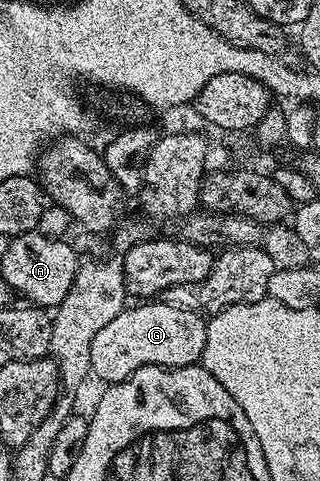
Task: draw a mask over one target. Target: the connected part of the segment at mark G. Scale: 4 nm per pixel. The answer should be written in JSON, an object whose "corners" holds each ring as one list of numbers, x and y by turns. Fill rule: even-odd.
{"corners":[[153,302,138,303,141,304,138,308,126,307,114,320,107,322,107,326,103,326,95,337,91,350,93,372,101,375,105,382,117,384,148,364,177,368,200,361,201,351,205,349,207,327,202,313,183,310,164,302,149,303]]}

